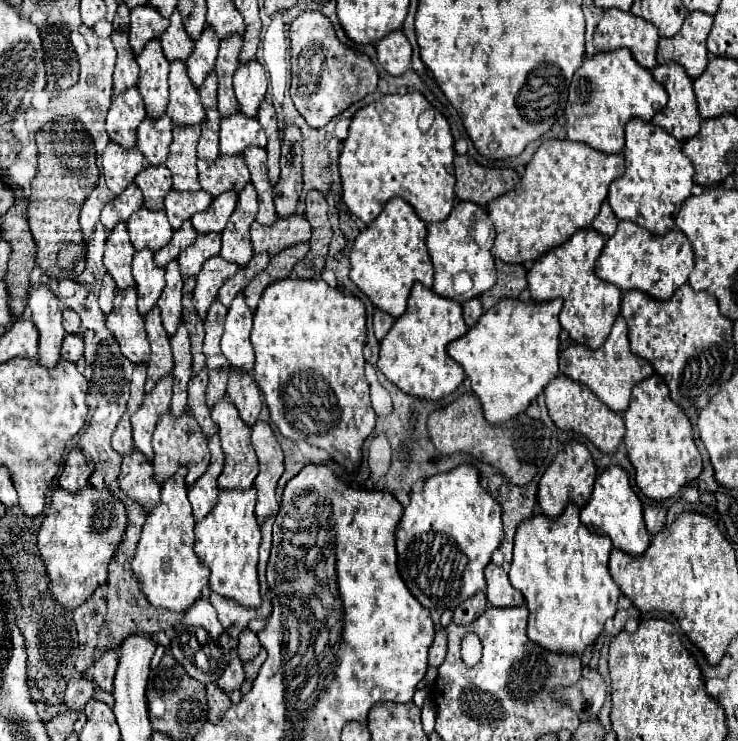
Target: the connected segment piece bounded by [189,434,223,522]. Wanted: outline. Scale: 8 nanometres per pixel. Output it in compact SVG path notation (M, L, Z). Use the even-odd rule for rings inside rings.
M217 434L209 440L209 450L211 450L211 464L207 472L195 482L193 488L189 488L189 502L193 506L193 516L197 522L203 520L215 508L219 496L217 478L223 470L223 450Z

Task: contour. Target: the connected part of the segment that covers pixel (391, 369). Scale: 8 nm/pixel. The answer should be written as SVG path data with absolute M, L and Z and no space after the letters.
M413 284L409 304L403 316L399 316L389 330L389 334L381 342L377 368L385 374L389 382L393 382L399 390L409 396L423 400L439 400L457 390L463 382L463 368L447 354L449 342L461 338L467 332L467 324L463 320L461 304L437 296L433 290L423 284Z

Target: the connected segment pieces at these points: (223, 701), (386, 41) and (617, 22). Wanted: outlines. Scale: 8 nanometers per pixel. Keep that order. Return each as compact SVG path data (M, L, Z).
M207 684L207 704L209 704L209 722L217 724L229 710L231 700L221 688L217 688L215 684Z
M395 30L377 42L377 58L387 74L401 76L411 64L411 44L405 34Z
M605 10L597 24L593 44L599 52L611 52L617 48L629 48L633 58L647 70L657 66L655 50L659 42L657 26L633 16L631 12Z

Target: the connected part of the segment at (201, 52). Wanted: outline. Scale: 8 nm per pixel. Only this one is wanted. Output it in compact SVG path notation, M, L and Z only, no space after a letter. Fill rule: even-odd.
M205 28L201 38L195 42L195 50L187 60L187 70L189 70L189 78L191 82L197 86L197 90L201 88L205 76L209 72L215 70L215 58L217 58L217 50L219 50L219 38L215 36L213 28Z

